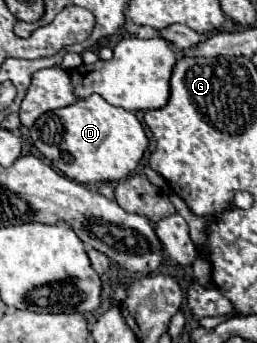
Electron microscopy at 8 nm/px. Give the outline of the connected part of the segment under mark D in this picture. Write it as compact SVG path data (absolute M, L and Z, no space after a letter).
M101 95L77 99L77 103L69 107L43 113L29 129L29 135L33 145L55 169L83 185L97 185L105 181L115 183L129 177L149 147L141 121L131 111L109 105Z

